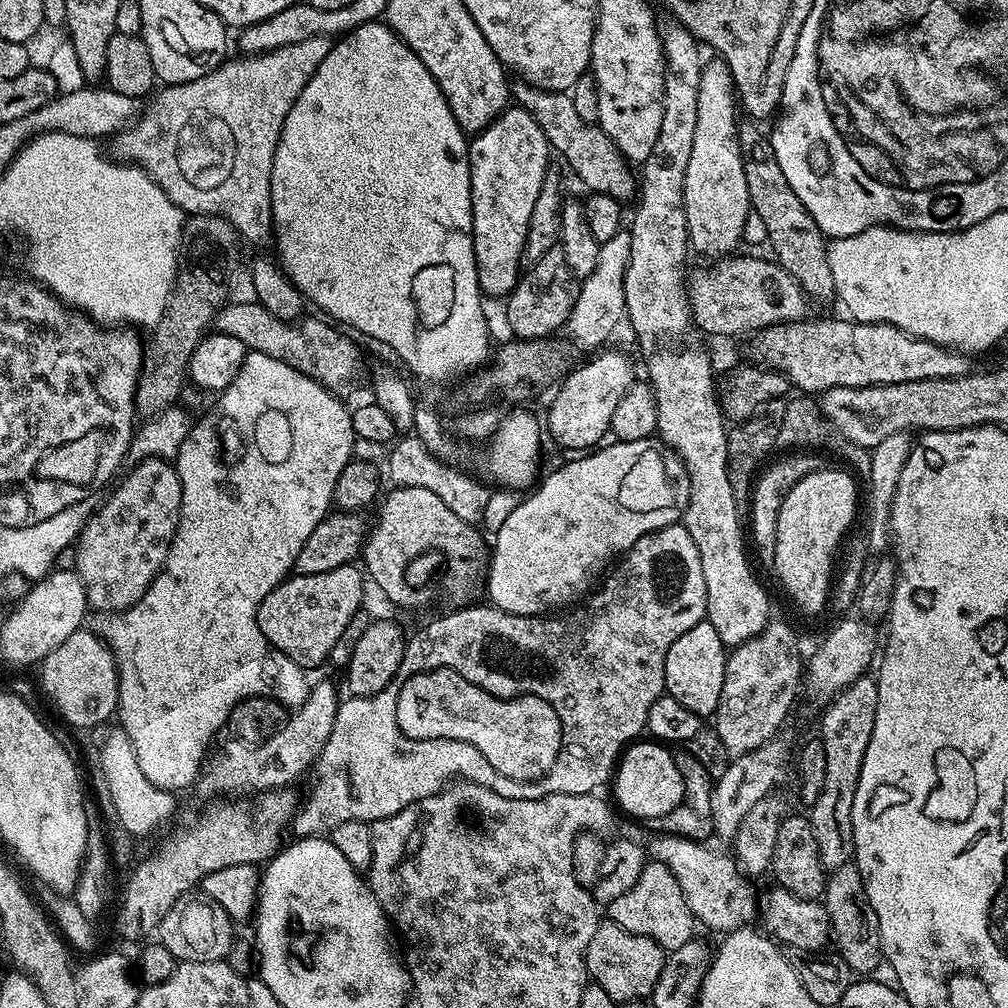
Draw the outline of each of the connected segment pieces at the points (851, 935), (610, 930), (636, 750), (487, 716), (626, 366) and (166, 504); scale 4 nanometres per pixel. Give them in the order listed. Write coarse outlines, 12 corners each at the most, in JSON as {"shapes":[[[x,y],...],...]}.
{"shapes":[[[856,863],[831,869],[822,903],[853,973],[882,959],[878,914]],[[605,919],[586,946],[591,983],[612,1000],[651,997],[658,942]],[[633,742],[614,769],[624,812],[655,822],[684,802],[663,743]],[[452,668],[398,694],[403,736],[474,746],[540,781],[560,753],[554,706],[504,700]],[[620,352],[596,354],[559,381],[549,432],[595,449],[634,383]],[[133,463],[89,516],[74,571],[89,609],[146,594],[180,521],[175,467]]]}

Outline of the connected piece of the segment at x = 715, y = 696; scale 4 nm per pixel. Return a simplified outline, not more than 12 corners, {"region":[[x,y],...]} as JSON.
{"region":[[707,622],[666,650],[664,691],[715,717],[726,646]]}

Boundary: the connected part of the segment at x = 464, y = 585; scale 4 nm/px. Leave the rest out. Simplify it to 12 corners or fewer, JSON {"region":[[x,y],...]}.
{"region":[[432,490],[379,501],[363,567],[386,599],[428,600],[432,552],[456,606],[485,583],[490,544]]}

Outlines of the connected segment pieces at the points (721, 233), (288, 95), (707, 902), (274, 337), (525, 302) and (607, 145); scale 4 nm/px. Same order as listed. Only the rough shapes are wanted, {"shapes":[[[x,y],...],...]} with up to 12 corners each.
{"shapes":[[[728,65],[698,82],[684,209],[691,251],[723,258],[750,220]],[[311,36],[161,87],[111,141],[184,213],[271,245]],[[657,835],[686,906],[719,934],[758,916],[758,892],[731,855]],[[225,303],[214,324],[345,394],[364,372],[353,337],[311,314]],[[558,246],[508,293],[515,339],[567,325],[578,280]],[[523,82],[510,96],[589,193],[631,201],[633,165],[578,118],[568,92]]]}

